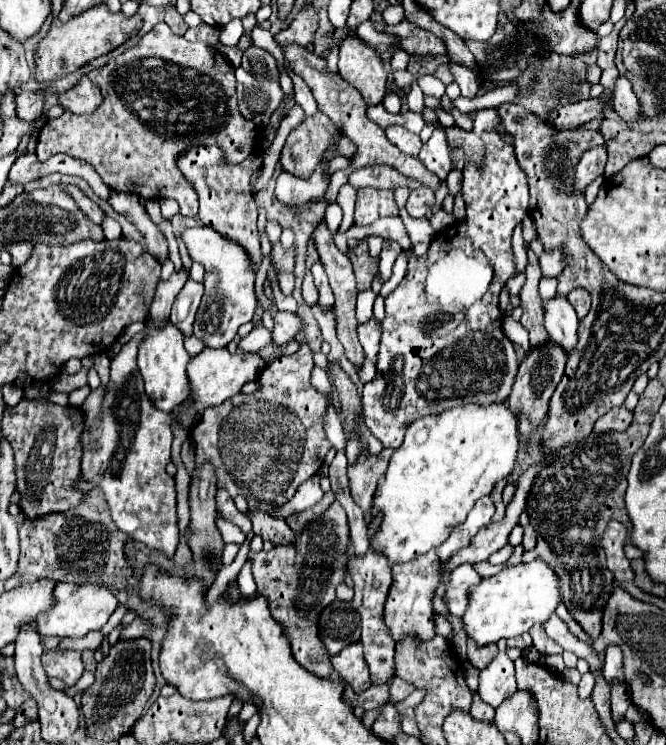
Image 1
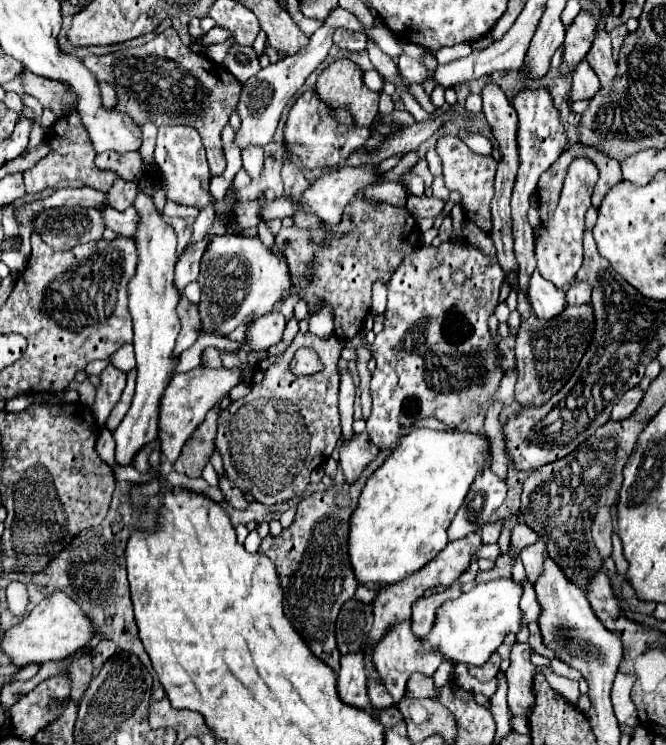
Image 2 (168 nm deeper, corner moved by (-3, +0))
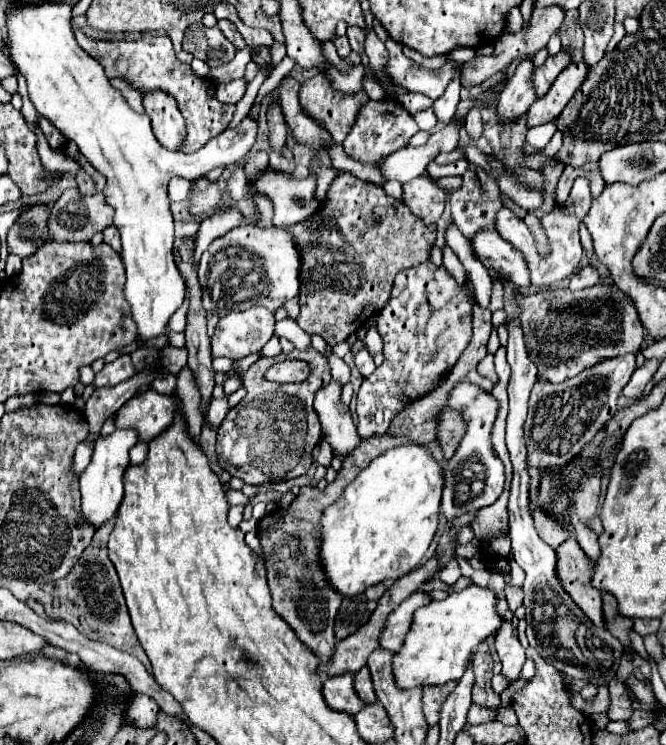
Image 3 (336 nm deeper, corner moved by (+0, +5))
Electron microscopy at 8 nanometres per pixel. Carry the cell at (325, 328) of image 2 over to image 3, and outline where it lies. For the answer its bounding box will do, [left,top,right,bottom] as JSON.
[327,347,349,385]

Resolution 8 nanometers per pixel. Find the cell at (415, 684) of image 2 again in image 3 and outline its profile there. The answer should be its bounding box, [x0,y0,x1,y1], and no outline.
[423,683,455,727]

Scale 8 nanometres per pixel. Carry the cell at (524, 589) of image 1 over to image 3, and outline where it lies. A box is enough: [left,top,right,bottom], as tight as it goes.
[393,585,501,689]

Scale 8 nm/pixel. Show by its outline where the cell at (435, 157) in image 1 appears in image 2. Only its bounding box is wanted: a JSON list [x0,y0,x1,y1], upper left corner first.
[426,150,442,176]

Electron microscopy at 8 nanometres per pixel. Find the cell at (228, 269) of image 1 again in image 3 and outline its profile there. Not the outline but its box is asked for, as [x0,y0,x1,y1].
[199,223,301,317]

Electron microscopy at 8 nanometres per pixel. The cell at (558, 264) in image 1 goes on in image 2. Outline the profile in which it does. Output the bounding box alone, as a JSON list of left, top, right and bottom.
[536,158,600,288]

